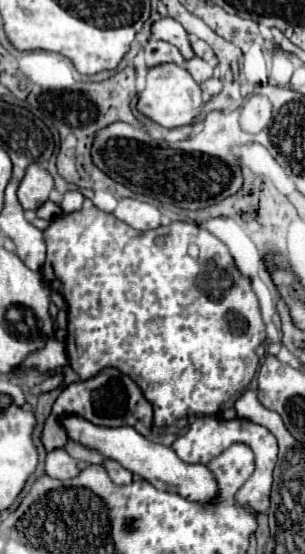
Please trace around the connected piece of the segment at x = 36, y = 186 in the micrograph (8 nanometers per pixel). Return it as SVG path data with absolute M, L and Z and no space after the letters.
M33 163L25 171L25 177L17 189L17 197L23 209L37 209L49 199L51 189L53 189L53 177L43 167Z

